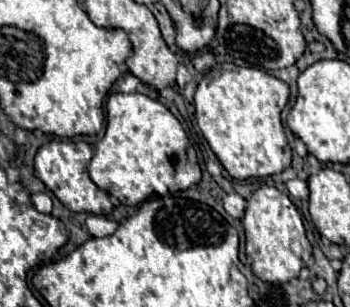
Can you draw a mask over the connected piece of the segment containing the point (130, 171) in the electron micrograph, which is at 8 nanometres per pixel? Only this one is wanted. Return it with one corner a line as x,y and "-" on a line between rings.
111,93
107,97
107,131
105,137
95,145
95,153
87,171
91,181
99,189
107,191
109,195
115,195
125,205
143,203
151,195
167,195
183,191
201,181
201,169
197,165
195,149
191,147
177,117
171,115
171,111
159,101
149,99
147,95
141,93
129,93
129,95

